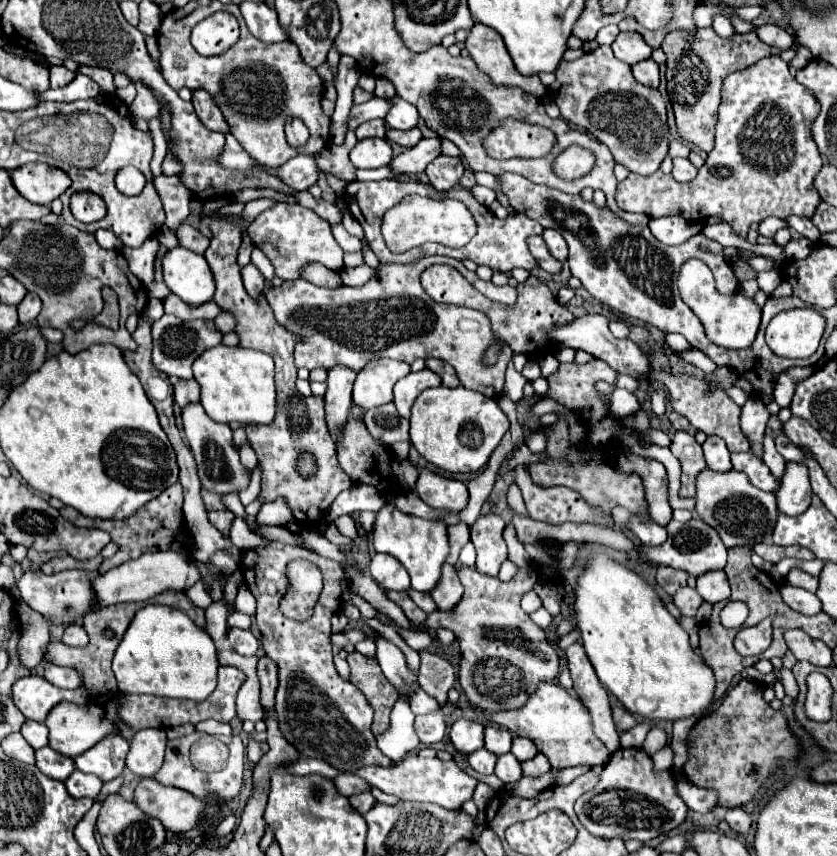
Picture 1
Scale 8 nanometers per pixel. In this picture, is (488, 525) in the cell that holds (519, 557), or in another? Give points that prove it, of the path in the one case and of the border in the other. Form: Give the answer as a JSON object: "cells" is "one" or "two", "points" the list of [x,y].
{"cells":"two","points":[[506,523],[506,528],[504,529],[503,535],[508,547],[508,560]]}

